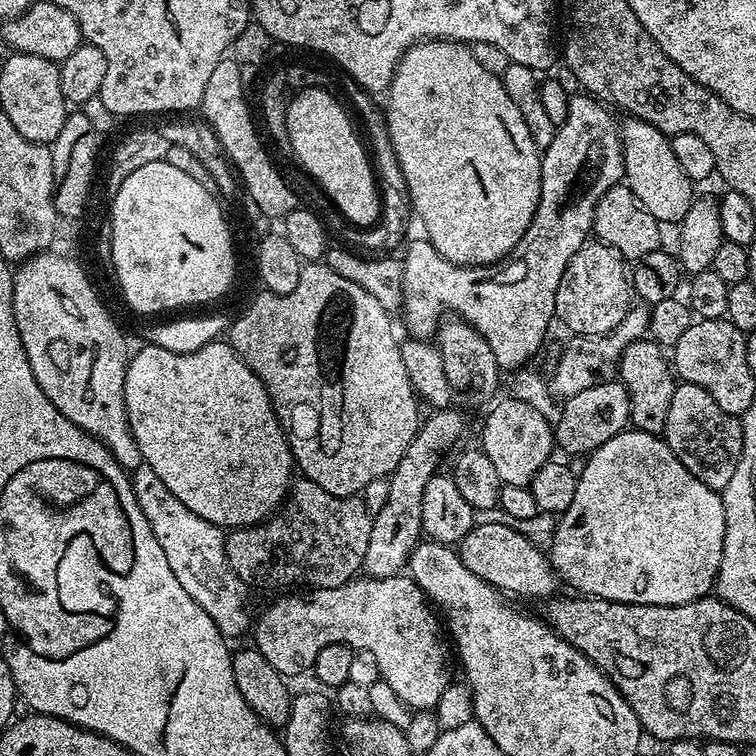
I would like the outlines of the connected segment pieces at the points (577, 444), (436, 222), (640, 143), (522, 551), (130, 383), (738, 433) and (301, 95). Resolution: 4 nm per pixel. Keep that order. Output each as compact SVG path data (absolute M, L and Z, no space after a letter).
M613 378L601 385L590 387L565 399L560 417L554 420L554 440L564 452L572 454L590 454L598 446L610 442L618 433L629 427L628 392L619 379Z
M429 38L412 45L404 51L400 65L396 67L396 73L392 83L386 89L388 96L388 108L386 104L386 119L388 121L388 133L390 142L394 146L394 154L400 163L402 177L408 187L408 198L411 211L424 223L423 235L438 250L442 258L446 258L451 264L465 266L479 266L481 264L494 264L512 255L512 248L518 246L522 234L526 234L526 226L536 216L538 210L538 198L540 197L540 157L541 149L536 147L534 138L530 138L530 129L527 128L522 113L518 106L510 102L510 94L506 94L506 86L501 77L490 74L474 58L471 47L467 43L458 40L438 40Z
M628 118L625 121L620 124L620 141L623 144L624 180L628 189L635 194L638 202L642 202L642 206L646 206L646 210L650 210L650 214L654 214L656 220L665 225L675 225L686 210L690 210L694 199L694 181L682 174L682 166L678 166L678 158L674 158L671 139L662 130L648 120Z
M478 522L472 527L470 534L466 534L466 538L462 538L458 545L462 566L466 566L466 570L478 574L478 578L482 578L482 582L486 582L501 593L513 592L516 596L533 596L537 602L555 597L558 592L556 589L558 577L545 549L543 552L534 541L527 540L516 529L519 527L508 522L503 523Z
M220 338L210 341L208 345L194 350L193 353L175 353L171 350L164 350L161 346L147 343L141 347L137 352L135 349L131 353L124 387L128 425L134 434L134 442L138 442L141 461L148 464L150 469L162 478L163 484L170 489L170 494L174 494L174 498L178 498L178 502L190 506L190 510L194 510L194 514L198 514L198 518L206 518L206 522L217 524L218 527L225 530L235 530L248 528L251 524L260 524L268 519L284 503L284 497L287 496L289 487L293 483L294 461L288 440L278 422L276 411L272 408L264 383L252 373L250 366L246 366L246 362L242 362L242 358L234 351L231 343Z
M682 382L677 385L670 400L662 438L694 478L715 492L723 493L724 487L734 478L734 471L741 460L743 421L737 416L726 414L702 387Z
M324 88L297 91L287 101L286 130L290 142L296 144L298 158L304 160L312 179L320 185L344 220L352 226L371 226L381 219L381 193L370 156L365 141L358 135L353 117L348 117L344 113L345 105L340 105L328 92Z

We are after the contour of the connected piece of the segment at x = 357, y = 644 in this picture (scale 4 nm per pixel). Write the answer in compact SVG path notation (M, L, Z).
M406 574L399 576L391 576L390 578L378 579L376 577L358 576L354 580L350 580L347 584L343 584L342 587L328 587L306 590L303 592L292 592L286 595L284 598L278 599L274 604L270 605L262 614L258 616L255 621L252 635L254 634L254 646L259 650L267 662L274 666L274 670L278 670L281 676L285 678L293 678L304 671L308 672L314 665L314 662L320 654L320 651L326 646L330 646L332 643L347 644L353 651L368 652L375 660L380 673L379 677L387 682L387 685L394 690L394 694L398 698L402 699L402 702L412 709L413 711L429 711L435 709L438 699L442 696L446 686L452 683L452 652L449 645L442 640L440 634L440 628L442 632L442 624L437 618L432 615L433 609L429 602L427 595L421 590L420 587L412 580L412 578Z

